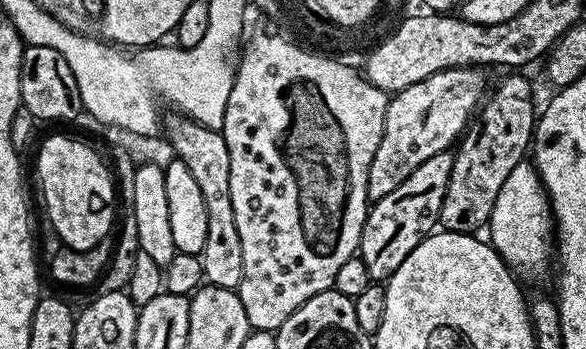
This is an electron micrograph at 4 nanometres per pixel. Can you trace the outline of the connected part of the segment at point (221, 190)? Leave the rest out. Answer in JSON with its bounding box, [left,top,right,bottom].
[164,113,244,289]

